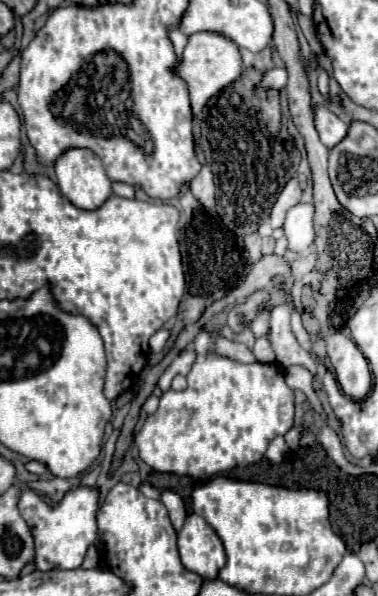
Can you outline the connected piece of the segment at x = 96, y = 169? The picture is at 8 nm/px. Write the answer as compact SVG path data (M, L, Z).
M84 148L64 152L56 162L56 176L62 196L76 208L96 210L112 196L112 182L96 154Z

